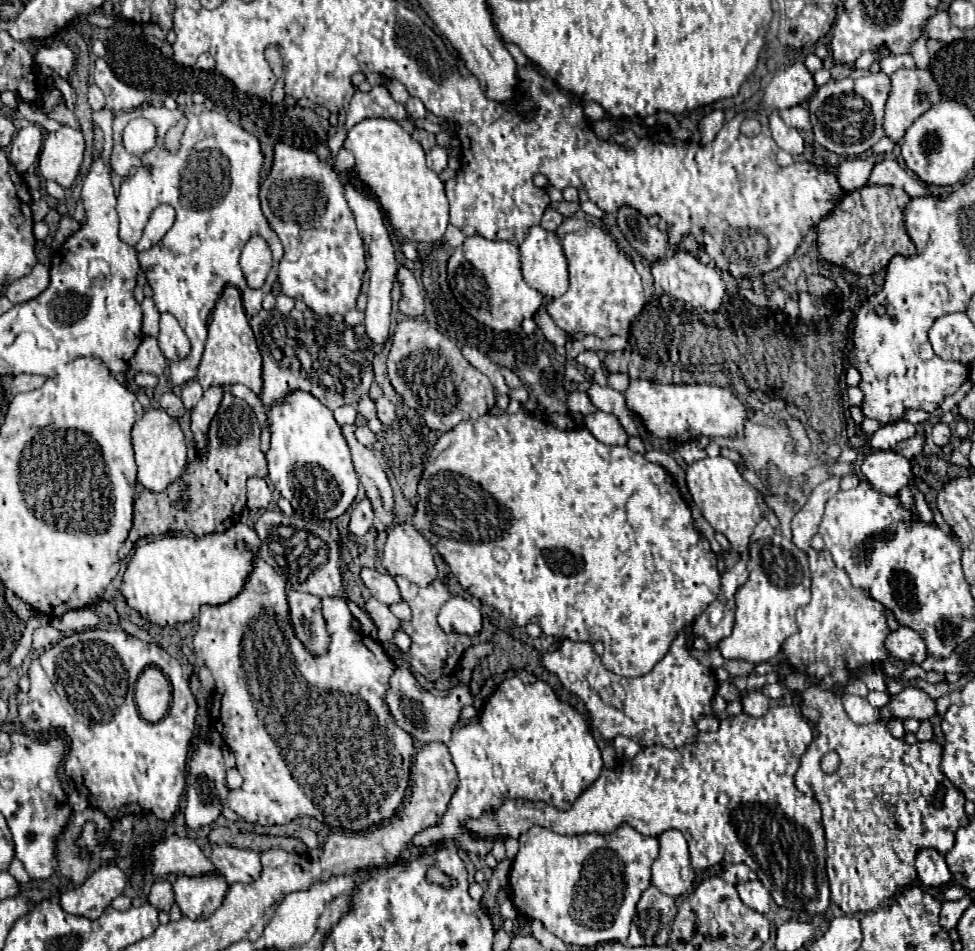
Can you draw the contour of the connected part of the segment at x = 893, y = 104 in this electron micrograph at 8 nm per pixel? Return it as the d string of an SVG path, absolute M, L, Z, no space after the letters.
M900 68L890 76L890 80L892 80L892 90L890 90L890 96L888 96L888 102L886 102L884 130L886 130L888 138L892 138L894 142L900 142L904 138L906 128L920 114L924 114L932 104L940 102L940 90L938 90L938 84L934 82L930 70L922 70L922 68L914 68L914 70Z

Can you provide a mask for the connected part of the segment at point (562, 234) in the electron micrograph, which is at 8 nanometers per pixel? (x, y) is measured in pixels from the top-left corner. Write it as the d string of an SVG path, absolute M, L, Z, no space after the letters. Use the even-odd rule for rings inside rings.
M566 218L556 230L570 270L570 288L560 298L546 304L548 314L570 338L582 340L588 334L610 338L614 334L628 336L632 320L644 310L646 298L640 274L626 254L618 248L614 236L598 224L584 218Z

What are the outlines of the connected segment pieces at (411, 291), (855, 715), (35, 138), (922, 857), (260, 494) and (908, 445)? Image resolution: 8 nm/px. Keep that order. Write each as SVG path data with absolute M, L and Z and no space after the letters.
M400 266L398 280L402 282L402 300L398 304L400 312L406 314L408 318L422 316L424 314L424 296L418 290L418 282L416 282L414 274L406 266Z
M846 694L846 696L842 696L842 700L844 700L846 714L848 714L856 724L868 724L868 722L874 722L874 720L880 718L878 708L872 708L866 698Z
M28 126L16 132L16 138L10 144L10 160L16 170L26 172L40 154L42 148L42 130L38 126Z
M920 850L916 856L916 870L924 886L944 886L952 880L944 856L936 850Z
M264 478L248 480L248 508L266 508L272 500L272 492Z
M916 434L912 438L899 442L893 451L898 454L902 454L911 460L913 457L921 453L924 443L925 438L919 434Z

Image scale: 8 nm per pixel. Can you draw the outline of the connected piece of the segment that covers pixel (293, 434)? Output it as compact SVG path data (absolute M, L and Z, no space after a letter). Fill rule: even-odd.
M244 384L224 386L230 394L244 400L258 418L260 428L270 428L272 446L266 454L270 480L274 488L290 500L294 512L304 520L334 520L342 516L354 502L358 492L358 476L352 468L350 450L338 422L320 400L310 392L296 390L280 402L266 406L258 394Z

